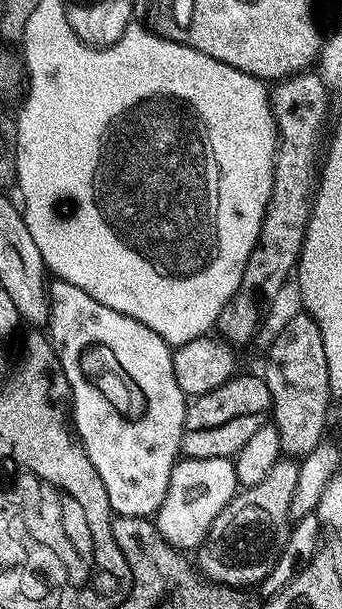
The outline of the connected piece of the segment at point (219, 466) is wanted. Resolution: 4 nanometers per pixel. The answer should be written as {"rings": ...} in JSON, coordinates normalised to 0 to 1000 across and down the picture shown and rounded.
{"rings":[[[599,750],[582,757],[523,755],[497,782],[480,826],[456,844],[462,877],[512,901],[576,903],[608,878],[632,846],[655,839],[655,833],[684,818],[699,803],[690,767],[670,750]]]}

